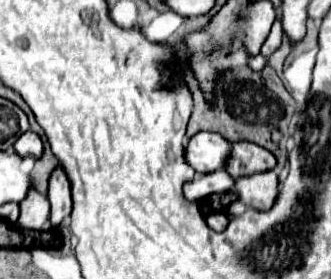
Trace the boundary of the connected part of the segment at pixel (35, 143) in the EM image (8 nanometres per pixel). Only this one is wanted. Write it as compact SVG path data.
M26 131L18 141L16 141L16 151L20 157L34 157L34 159L40 159L42 153L44 153L44 145L42 145L42 139L32 133L32 131Z

